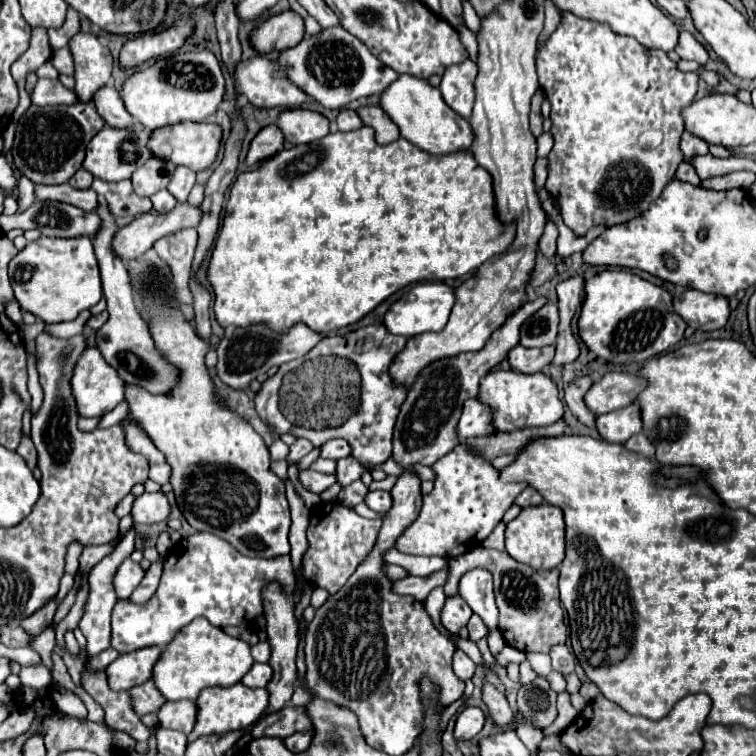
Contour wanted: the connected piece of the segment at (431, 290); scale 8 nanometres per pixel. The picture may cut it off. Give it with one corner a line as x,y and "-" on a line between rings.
420,282
410,290
409,294
388,308
384,324
392,334
400,334
406,338
422,332
440,332
448,322
454,300
456,300
454,288
450,288
446,282

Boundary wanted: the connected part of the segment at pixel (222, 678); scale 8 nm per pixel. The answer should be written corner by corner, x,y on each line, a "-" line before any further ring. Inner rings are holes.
196,618
192,624
184,626
162,652
158,664
154,666
154,682
166,700
196,700
200,690
208,686
238,684
252,664
254,660
246,642
228,636
206,618

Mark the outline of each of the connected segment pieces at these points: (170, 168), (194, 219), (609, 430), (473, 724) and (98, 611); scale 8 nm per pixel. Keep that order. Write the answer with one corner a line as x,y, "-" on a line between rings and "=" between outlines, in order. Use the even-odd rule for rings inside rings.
150,158
144,166
140,166
132,174
132,186
138,196
152,196
158,190
166,188
170,182
170,176
174,172
174,164
160,158
=
176,204
166,214
142,214
134,222
118,230
118,234
112,240
112,248
118,254
118,258
122,258
122,262
142,258
158,238
174,234
182,228
196,228
200,218
202,210
188,204
=
632,404
616,412
602,414
596,418
596,430
602,440
610,444
624,444
632,434
638,434
642,430
640,408
=
464,708
454,726
456,740
472,740
484,726
484,712
480,708
=
130,530
124,540
116,546
116,550
106,556
102,562
98,562
92,572
90,572
90,596
88,596
88,602
86,602
86,612
80,620
80,628
82,628
82,634
86,636
86,652
88,656
96,656
100,654
102,650
110,648
110,614
112,614
112,608
116,604
116,594
112,592
112,578
114,578
114,572
116,568
120,566
120,562
130,556
134,550
134,530

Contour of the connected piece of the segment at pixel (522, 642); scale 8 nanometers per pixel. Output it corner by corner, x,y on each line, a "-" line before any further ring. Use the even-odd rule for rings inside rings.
476,546
460,558
448,562
448,578
444,582
444,594
458,594
458,580
464,572
472,568
484,568
494,578
494,596
498,606
498,628
506,644
522,652
548,652
554,644
564,644
568,630
564,624
564,610
558,598
558,570
534,570
526,564
516,562
508,552
490,550

